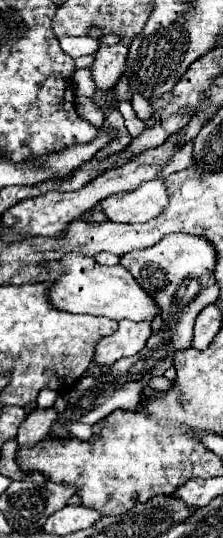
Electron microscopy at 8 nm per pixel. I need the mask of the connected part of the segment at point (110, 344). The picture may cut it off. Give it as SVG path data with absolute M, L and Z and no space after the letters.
M121 320L119 328L113 336L99 340L99 344L95 348L95 360L99 364L111 366L123 356L133 356L145 346L151 332L153 332L151 320L145 320L145 322Z

